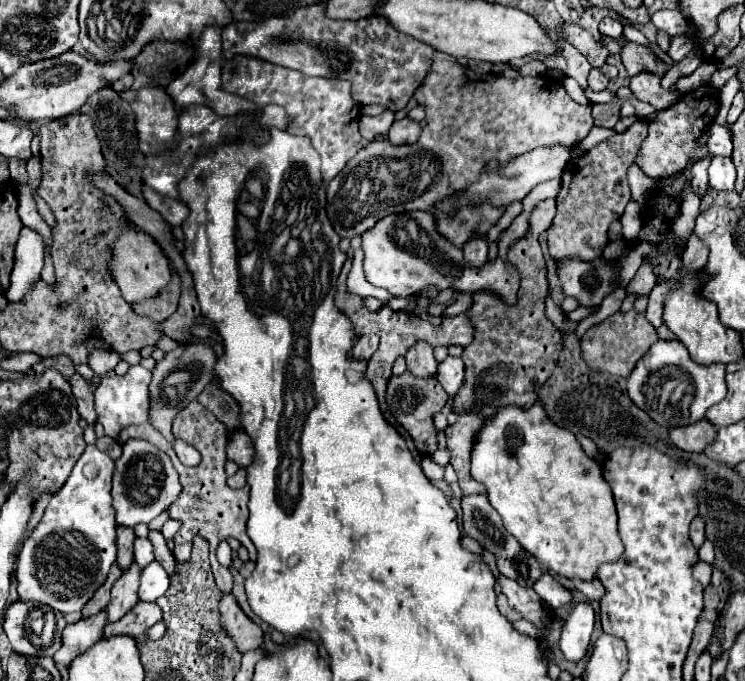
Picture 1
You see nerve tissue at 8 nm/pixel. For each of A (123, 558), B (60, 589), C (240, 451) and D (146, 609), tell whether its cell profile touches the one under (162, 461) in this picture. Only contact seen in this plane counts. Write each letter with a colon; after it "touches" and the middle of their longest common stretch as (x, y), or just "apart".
A: touches (125, 526)
B: touches (111, 495)
C: apart
D: apart

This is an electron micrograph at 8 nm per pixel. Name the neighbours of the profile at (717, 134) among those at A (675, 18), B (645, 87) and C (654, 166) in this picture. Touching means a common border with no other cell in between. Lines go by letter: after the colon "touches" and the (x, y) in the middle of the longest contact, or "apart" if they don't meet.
A: apart
B: apart
C: touches (708, 150)

